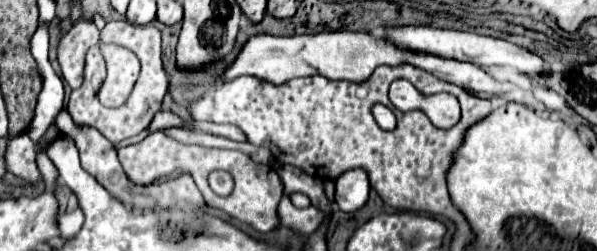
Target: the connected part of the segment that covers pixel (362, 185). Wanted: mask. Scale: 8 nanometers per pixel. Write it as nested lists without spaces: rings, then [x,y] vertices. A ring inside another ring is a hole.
[[[349,169],[335,179],[335,203],[341,211],[351,213],[365,205],[369,195],[369,179],[363,169]]]

